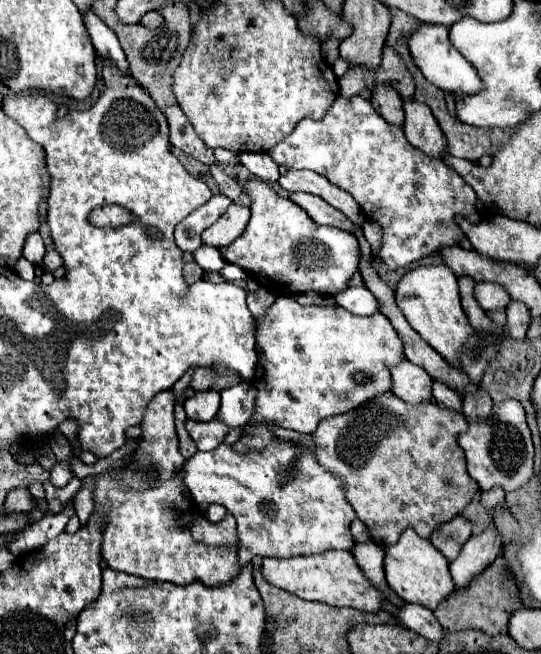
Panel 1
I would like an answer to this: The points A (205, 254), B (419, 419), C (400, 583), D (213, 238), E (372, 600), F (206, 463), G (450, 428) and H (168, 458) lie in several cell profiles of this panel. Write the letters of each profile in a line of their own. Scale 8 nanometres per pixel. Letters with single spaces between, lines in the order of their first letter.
A
B G
C
D
E
F
H

